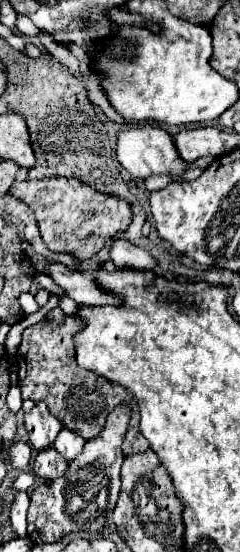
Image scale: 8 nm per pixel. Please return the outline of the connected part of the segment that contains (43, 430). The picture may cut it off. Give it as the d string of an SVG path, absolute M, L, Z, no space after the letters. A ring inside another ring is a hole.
M35 402L33 410L25 412L25 428L29 432L29 442L35 450L53 446L57 432L61 430L61 422L47 410L45 402Z

